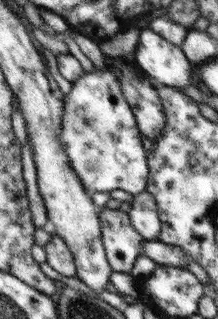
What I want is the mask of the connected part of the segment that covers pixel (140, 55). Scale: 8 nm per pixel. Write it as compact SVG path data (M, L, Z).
M149 27L141 29L134 63L156 84L176 89L196 85L193 65L180 46L164 40Z

